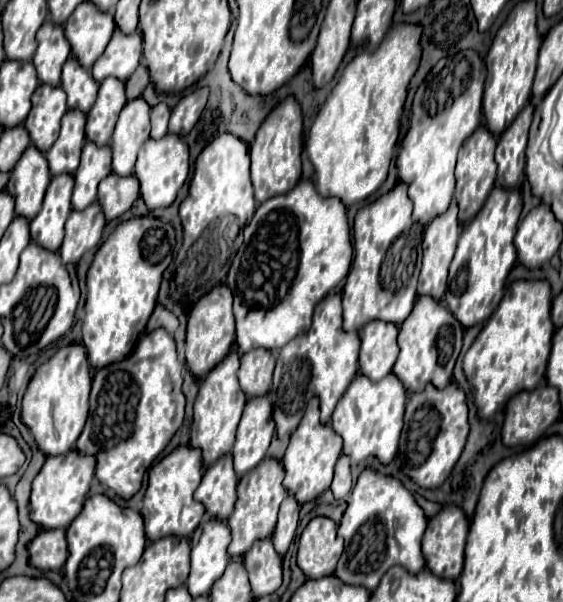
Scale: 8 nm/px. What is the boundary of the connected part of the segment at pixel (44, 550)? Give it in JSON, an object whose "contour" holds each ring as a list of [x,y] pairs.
{"contour":[[[41,530],[29,544],[29,560],[35,568],[57,570],[67,560],[67,538],[65,530]]]}

